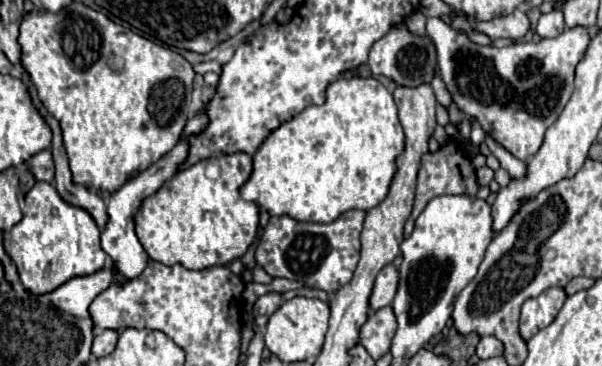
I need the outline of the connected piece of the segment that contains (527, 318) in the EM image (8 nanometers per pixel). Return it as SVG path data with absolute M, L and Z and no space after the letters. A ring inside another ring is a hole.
M548 288L544 294L530 298L522 304L520 316L520 334L524 340L530 340L538 330L550 326L558 316L566 300L566 292L562 288Z

